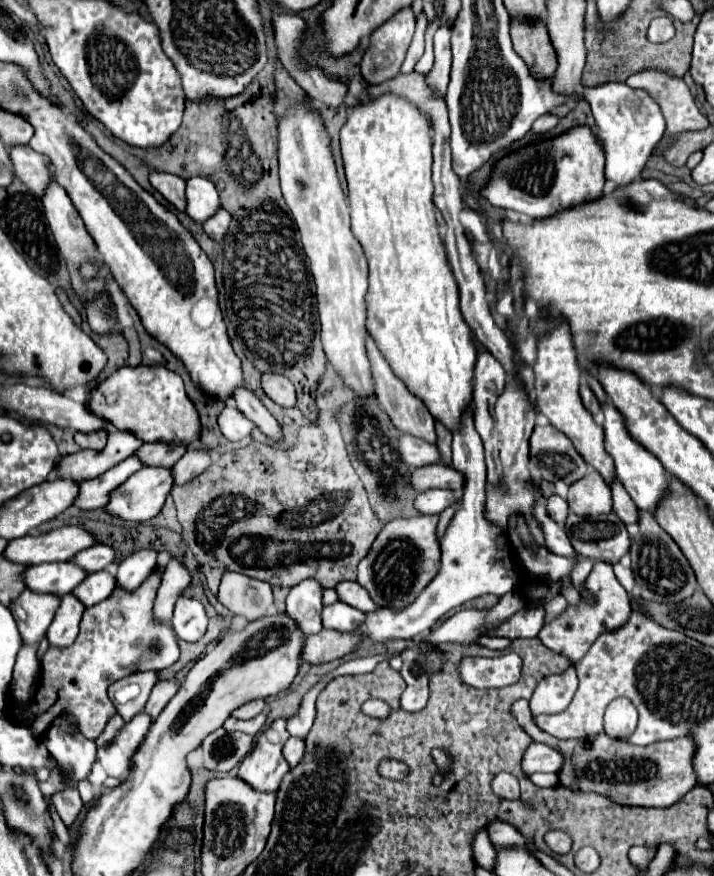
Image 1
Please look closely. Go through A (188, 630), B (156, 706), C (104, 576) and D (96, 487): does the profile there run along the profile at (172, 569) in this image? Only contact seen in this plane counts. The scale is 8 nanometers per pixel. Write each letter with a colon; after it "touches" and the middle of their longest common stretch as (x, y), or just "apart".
A: touches (174, 605)
B: apart
C: apart
D: apart

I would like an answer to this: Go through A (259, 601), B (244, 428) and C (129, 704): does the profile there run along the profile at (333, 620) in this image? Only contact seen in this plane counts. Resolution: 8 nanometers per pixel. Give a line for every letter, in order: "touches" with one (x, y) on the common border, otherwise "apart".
A: apart
B: apart
C: apart

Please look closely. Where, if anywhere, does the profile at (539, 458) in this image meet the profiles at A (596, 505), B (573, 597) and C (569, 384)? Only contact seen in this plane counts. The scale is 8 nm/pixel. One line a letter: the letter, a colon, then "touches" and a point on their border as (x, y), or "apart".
A: touches (580, 477)
B: apart
C: touches (572, 444)

